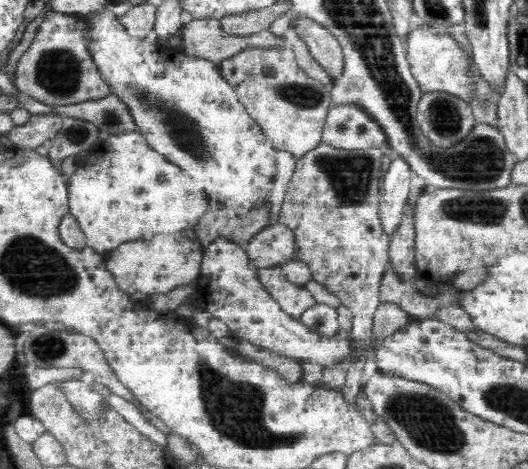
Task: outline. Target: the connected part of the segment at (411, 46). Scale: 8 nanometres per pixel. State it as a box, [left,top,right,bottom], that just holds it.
[405,25,500,104]

